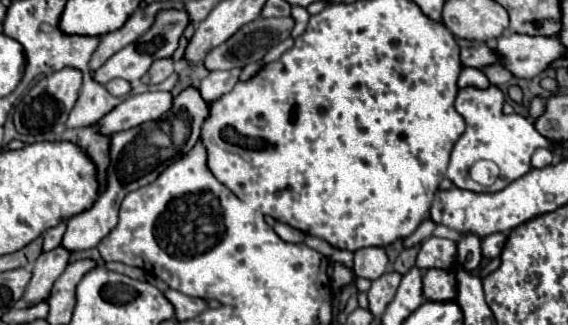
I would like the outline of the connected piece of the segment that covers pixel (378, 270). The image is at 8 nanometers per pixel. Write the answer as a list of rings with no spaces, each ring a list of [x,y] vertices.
[[[367,247],[355,253],[355,265],[353,271],[357,277],[365,279],[377,279],[387,271],[387,253],[381,247]]]

